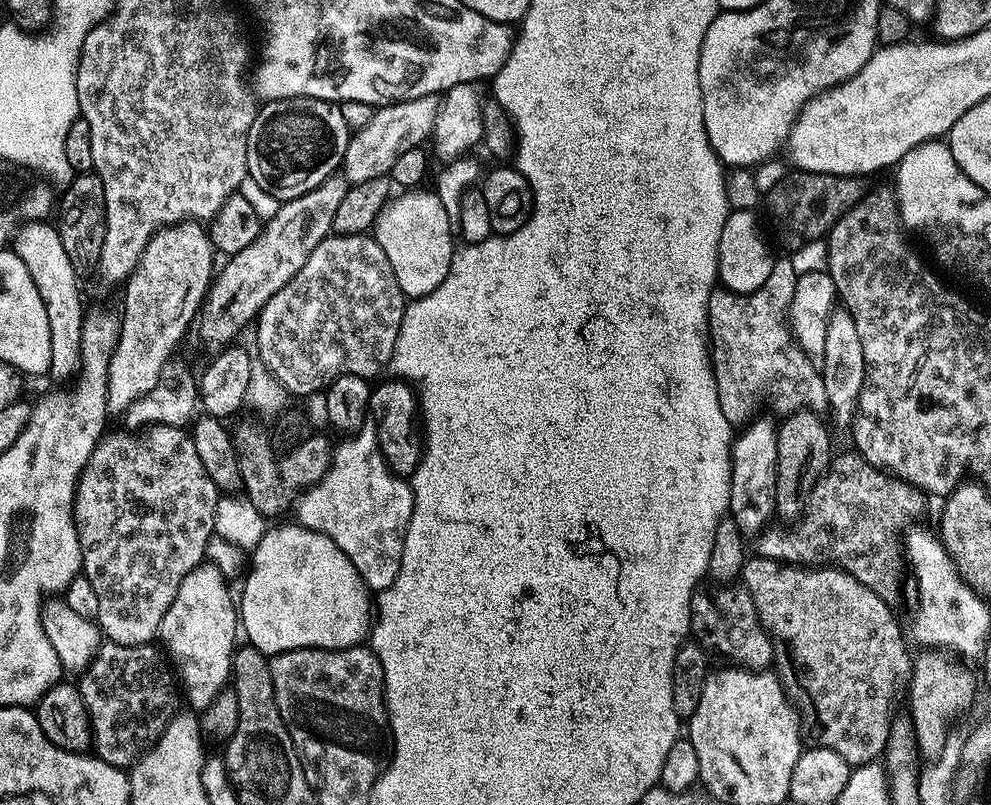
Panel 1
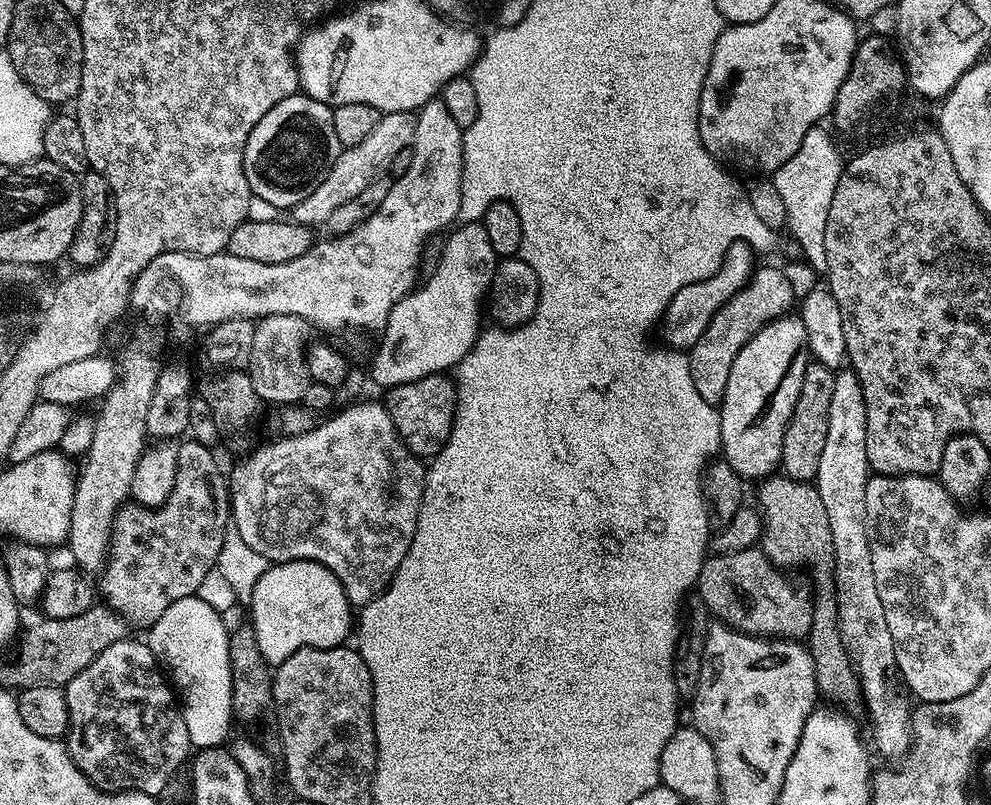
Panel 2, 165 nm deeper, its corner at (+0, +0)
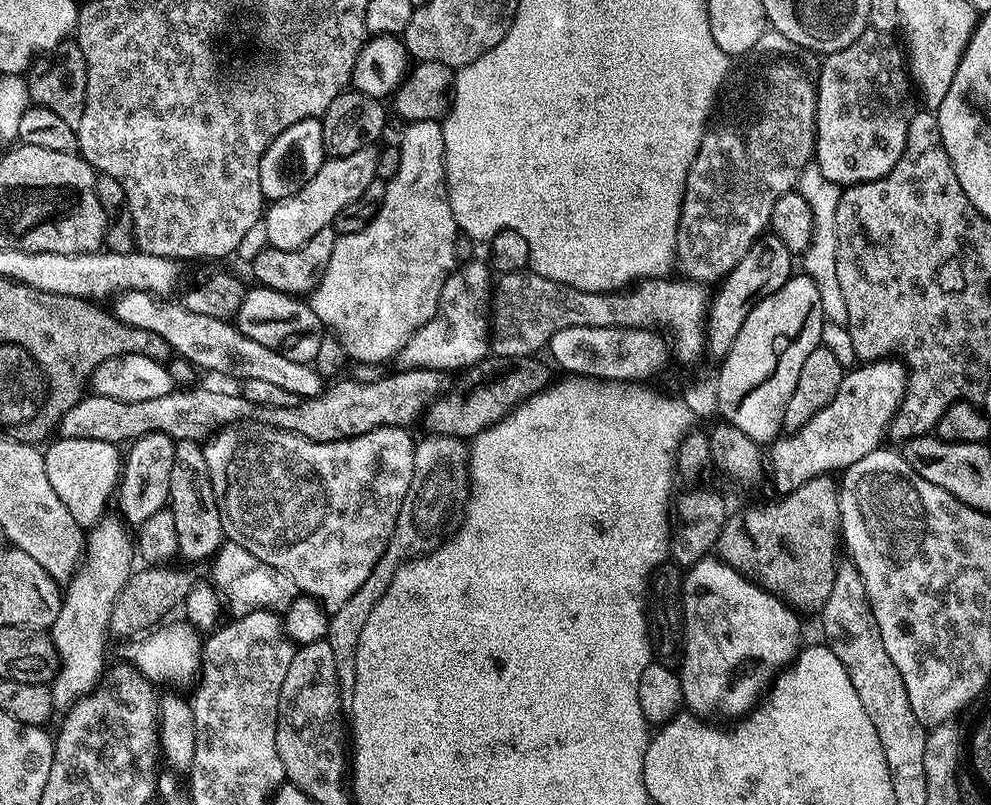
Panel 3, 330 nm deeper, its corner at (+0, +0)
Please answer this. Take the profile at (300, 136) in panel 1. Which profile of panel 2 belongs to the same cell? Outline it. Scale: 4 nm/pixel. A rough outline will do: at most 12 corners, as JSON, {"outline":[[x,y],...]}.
{"outline":[[297,94],[250,130],[253,196],[290,210],[342,151],[327,104]]}

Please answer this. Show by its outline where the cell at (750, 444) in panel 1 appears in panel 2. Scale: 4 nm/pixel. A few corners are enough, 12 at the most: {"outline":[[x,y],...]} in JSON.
{"outline":[[799,315],[738,350],[718,406],[723,459],[777,471],[810,363]]}

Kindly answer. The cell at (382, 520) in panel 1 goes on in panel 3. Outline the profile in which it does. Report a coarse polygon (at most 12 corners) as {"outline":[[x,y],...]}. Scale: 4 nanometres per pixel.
{"outline":[[408,428],[226,430],[225,537],[342,610],[394,534]]}

